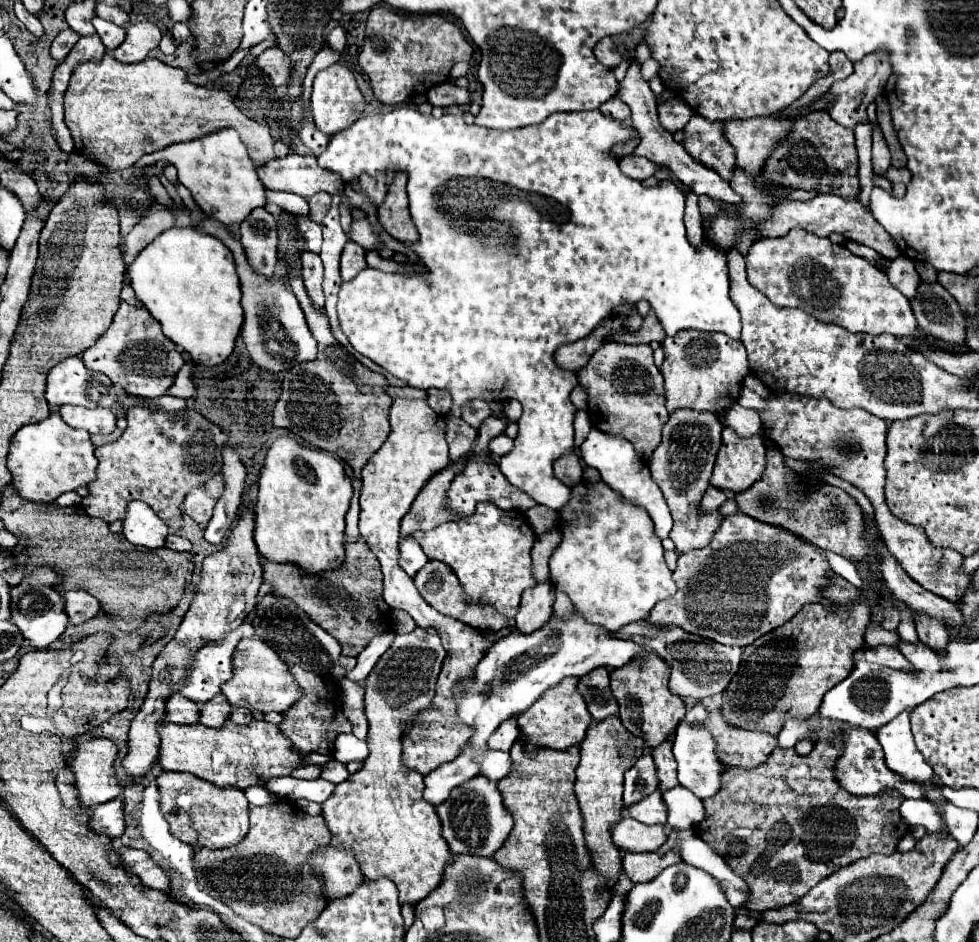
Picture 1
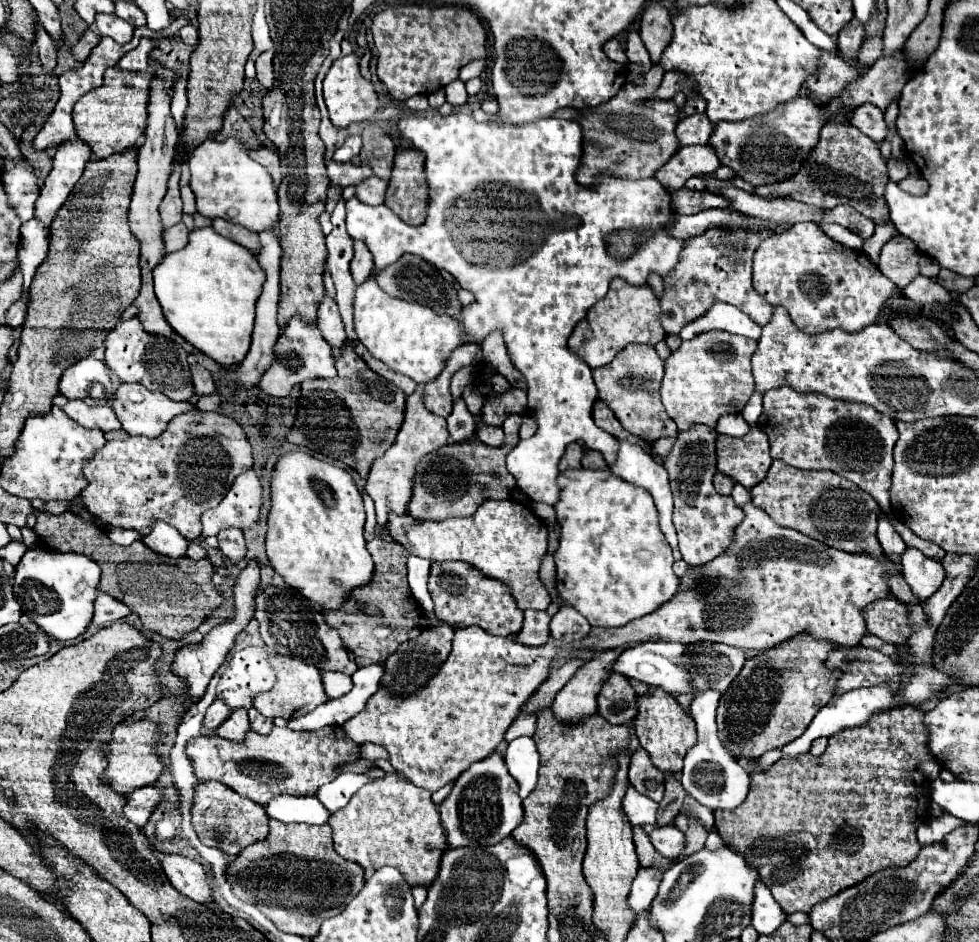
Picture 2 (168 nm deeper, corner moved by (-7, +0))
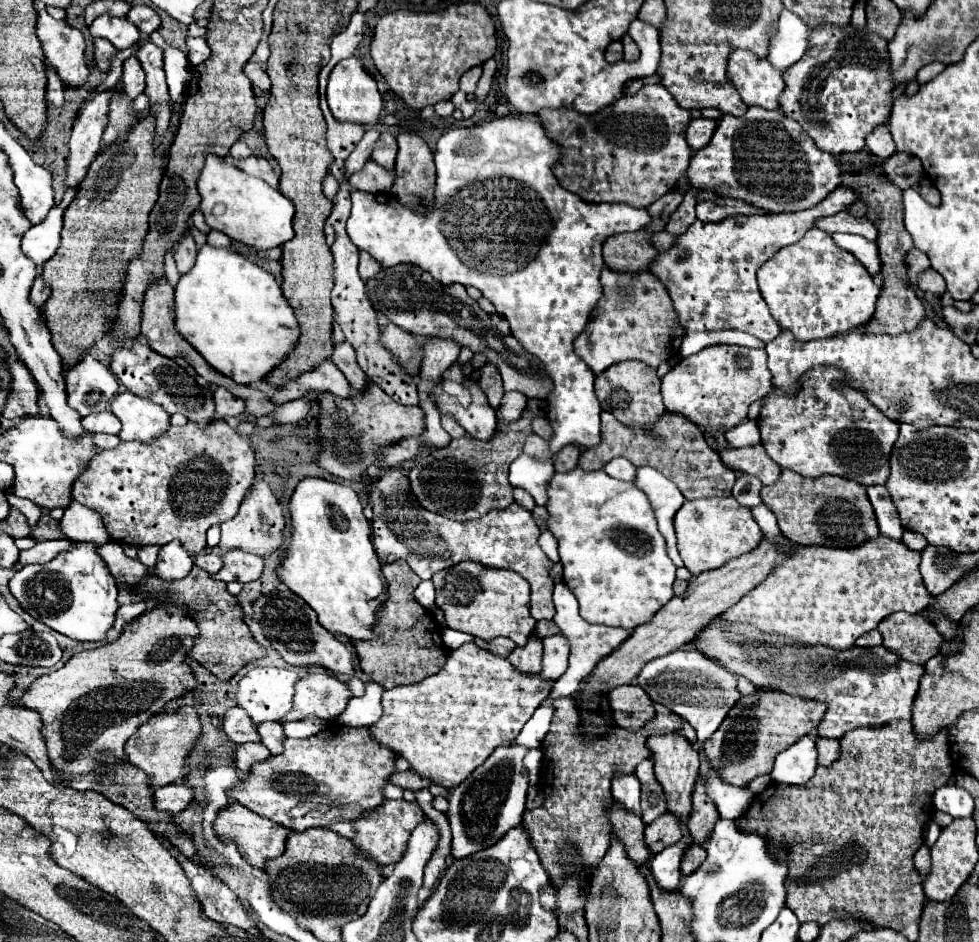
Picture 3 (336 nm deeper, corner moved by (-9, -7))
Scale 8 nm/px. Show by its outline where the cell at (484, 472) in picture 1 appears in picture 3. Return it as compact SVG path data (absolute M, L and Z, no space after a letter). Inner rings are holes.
M506 392L506 394L502 396L500 406L496 408L496 418L498 418L498 422L502 422L502 424L504 424L504 422L506 422L506 424L516 422L516 420L524 414L526 402L528 402L528 398L526 398L524 394L520 394L520 392Z

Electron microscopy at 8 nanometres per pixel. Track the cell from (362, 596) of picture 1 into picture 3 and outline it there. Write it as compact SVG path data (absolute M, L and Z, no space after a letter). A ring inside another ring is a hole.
M404 560L382 562L382 574L388 580L388 600L376 612L374 630L378 632L378 638L350 642L356 648L362 672L372 676L372 680L380 686L396 688L402 684L418 684L444 666L448 648L444 648L442 632L436 628L430 612L414 600L412 592L420 582L418 574Z

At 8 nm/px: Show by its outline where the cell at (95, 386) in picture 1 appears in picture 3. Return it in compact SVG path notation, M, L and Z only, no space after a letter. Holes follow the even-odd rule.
M86 352L80 364L66 372L66 392L68 406L80 416L88 416L110 408L110 402L118 394L118 382L108 366Z

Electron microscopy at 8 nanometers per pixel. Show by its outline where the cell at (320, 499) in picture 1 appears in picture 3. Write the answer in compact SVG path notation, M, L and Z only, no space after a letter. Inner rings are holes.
M302 478L290 496L288 510L292 518L290 546L282 554L282 562L276 568L282 584L286 584L294 594L308 602L308 606L318 614L318 622L326 630L358 640L376 638L376 632L372 630L372 626L376 624L374 612L378 610L378 604L386 598L386 582L380 572L380 560L370 540L370 522L362 514L358 494L350 486L340 482L324 478Z

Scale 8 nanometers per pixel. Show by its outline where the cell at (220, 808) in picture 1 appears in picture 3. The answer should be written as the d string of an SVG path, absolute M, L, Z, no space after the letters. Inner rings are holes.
M230 802L230 806L226 806L224 810L218 812L214 824L214 832L222 842L232 840L238 846L238 852L242 854L242 858L250 864L250 866L258 866L264 868L264 860L266 858L274 858L280 856L284 852L284 844L286 844L286 836L288 830L268 818L262 818L258 814L254 814L252 810L248 810L246 806L242 806L240 802Z

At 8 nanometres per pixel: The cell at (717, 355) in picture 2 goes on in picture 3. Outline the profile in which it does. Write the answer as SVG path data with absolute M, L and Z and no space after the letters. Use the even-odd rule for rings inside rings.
M724 344L708 346L682 358L662 378L662 398L668 412L682 414L704 432L714 434L740 424L746 418L750 404L770 392L770 378L764 350Z

